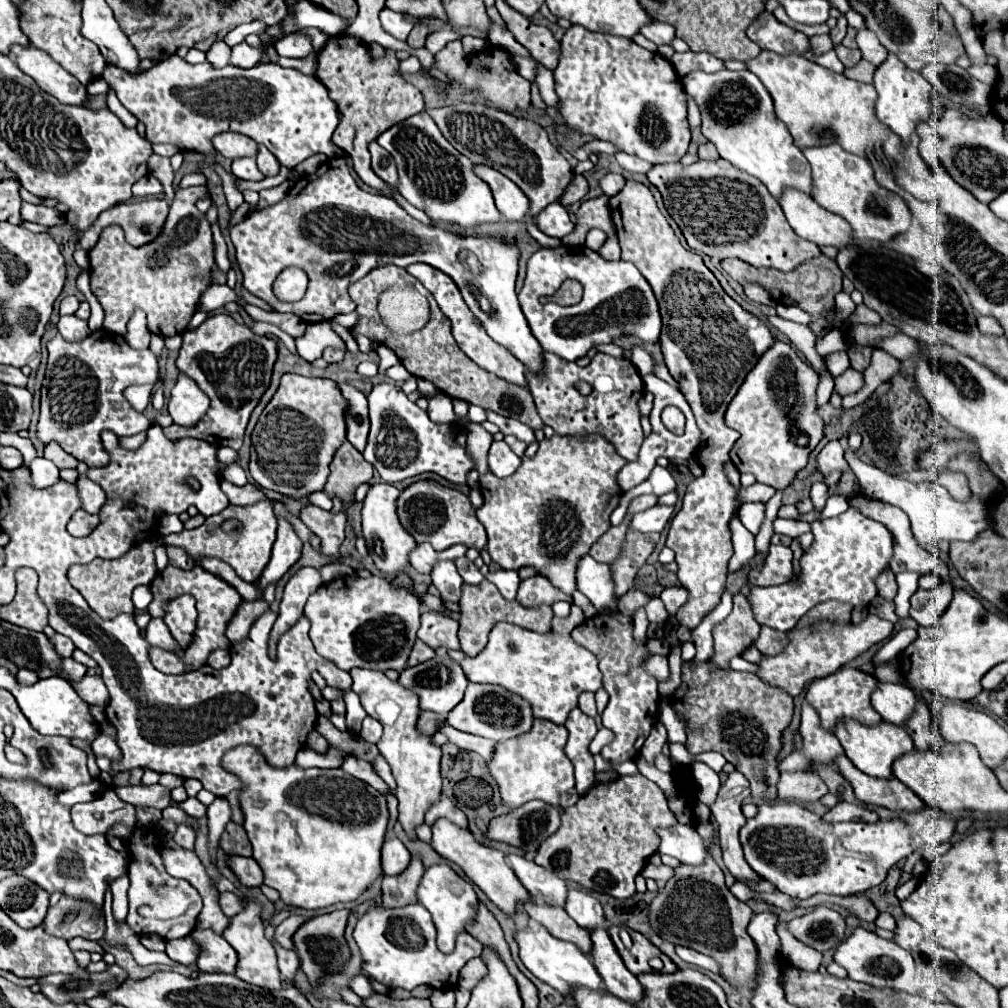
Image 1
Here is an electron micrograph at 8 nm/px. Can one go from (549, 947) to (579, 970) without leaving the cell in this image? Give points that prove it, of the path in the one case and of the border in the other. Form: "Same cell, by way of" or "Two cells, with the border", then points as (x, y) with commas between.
Same cell, by way of (565, 959)

